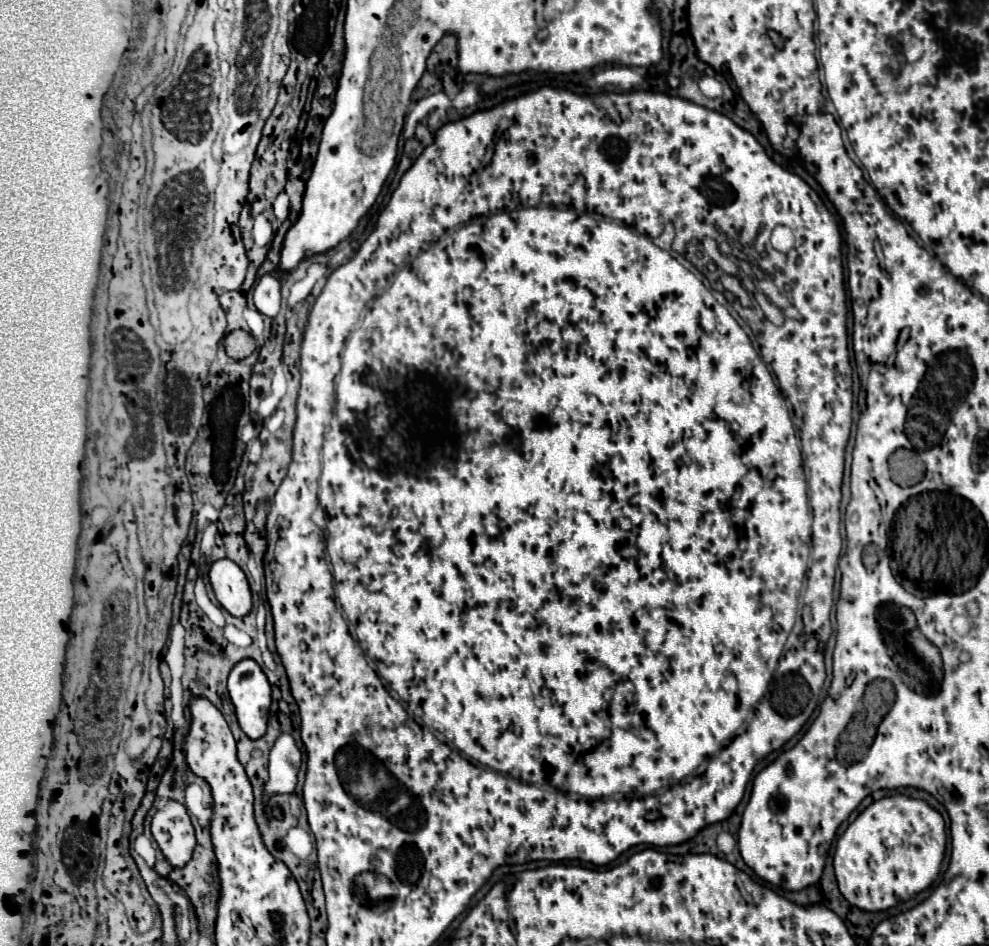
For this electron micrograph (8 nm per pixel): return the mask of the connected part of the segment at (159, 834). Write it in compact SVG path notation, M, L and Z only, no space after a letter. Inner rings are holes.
M170 800L152 818L152 836L172 866L186 866L196 846L194 826L184 804Z

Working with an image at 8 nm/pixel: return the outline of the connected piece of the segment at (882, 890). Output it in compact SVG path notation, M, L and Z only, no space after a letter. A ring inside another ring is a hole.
M904 794L888 796L872 802L858 818L848 826L848 830L836 842L834 854L834 870L842 896L850 900L852 906L866 912L884 912L896 906L900 900L906 902L918 892L926 890L940 872L940 864L944 860L946 850L946 826L944 818L938 810L934 810L928 802L910 798Z

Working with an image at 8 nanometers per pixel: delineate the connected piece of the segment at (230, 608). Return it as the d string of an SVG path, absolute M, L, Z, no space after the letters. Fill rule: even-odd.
M228 558L210 566L210 584L222 608L233 616L246 616L252 608L252 592L240 566Z

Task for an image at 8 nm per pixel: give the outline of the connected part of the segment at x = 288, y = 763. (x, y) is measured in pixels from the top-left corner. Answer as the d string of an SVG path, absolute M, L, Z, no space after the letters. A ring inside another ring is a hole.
M282 734L270 752L270 780L266 784L266 796L294 792L300 762L300 750L294 738L290 734Z

